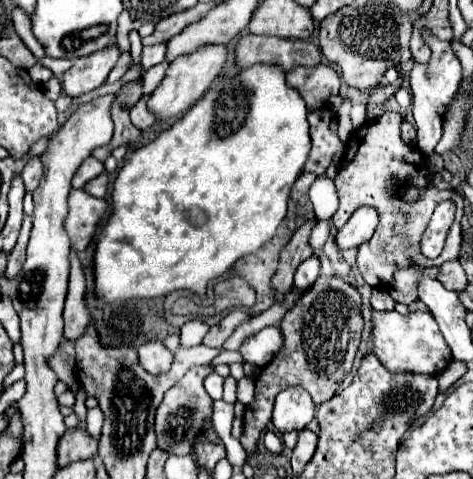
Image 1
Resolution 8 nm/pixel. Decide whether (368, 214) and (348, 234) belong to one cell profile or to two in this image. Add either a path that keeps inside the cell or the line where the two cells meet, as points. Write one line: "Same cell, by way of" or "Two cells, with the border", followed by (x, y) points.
Same cell, by way of (356, 222)

